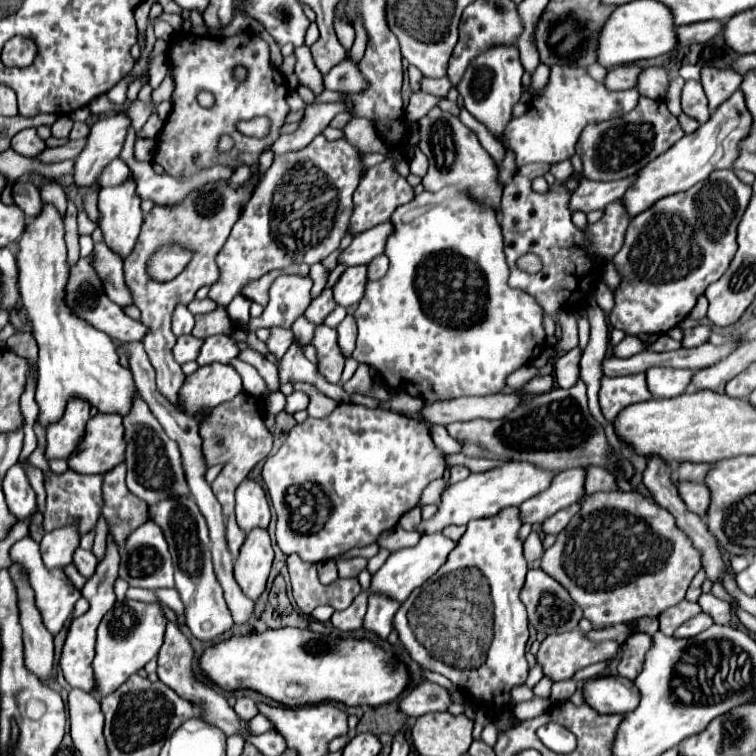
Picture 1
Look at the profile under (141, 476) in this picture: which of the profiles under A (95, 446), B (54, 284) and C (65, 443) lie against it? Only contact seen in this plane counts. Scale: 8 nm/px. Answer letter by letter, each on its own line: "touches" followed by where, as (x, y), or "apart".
A: touches (124, 437)
B: touches (129, 406)
C: apart

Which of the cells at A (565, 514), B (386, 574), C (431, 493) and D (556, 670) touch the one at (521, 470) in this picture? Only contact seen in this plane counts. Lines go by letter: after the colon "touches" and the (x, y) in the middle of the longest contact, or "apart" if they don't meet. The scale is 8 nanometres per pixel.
A: apart
B: touches (431, 533)
C: touches (440, 496)
D: apart

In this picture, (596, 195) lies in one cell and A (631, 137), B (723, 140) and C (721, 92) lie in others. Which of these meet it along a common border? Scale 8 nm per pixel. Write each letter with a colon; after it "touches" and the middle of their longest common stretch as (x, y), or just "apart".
A: touches (607, 180)
B: touches (627, 186)
C: apart

